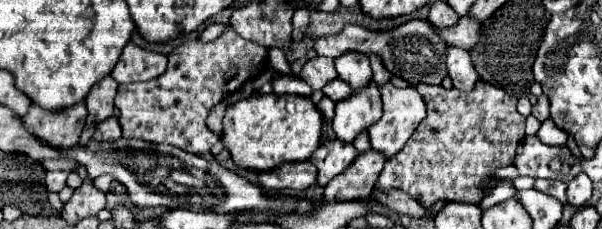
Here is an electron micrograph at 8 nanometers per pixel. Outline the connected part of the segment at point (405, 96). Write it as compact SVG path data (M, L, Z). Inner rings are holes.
M388 82L388 84L384 84L384 86L380 88L380 92L382 92L384 116L382 116L374 126L370 126L368 136L370 136L372 150L384 154L386 160L390 160L394 154L400 152L400 148L404 146L404 142L412 136L412 132L414 132L416 126L420 124L420 120L426 118L426 104L424 104L424 98L420 96L420 92L418 92L414 86L396 88L396 86L392 86L392 84Z

